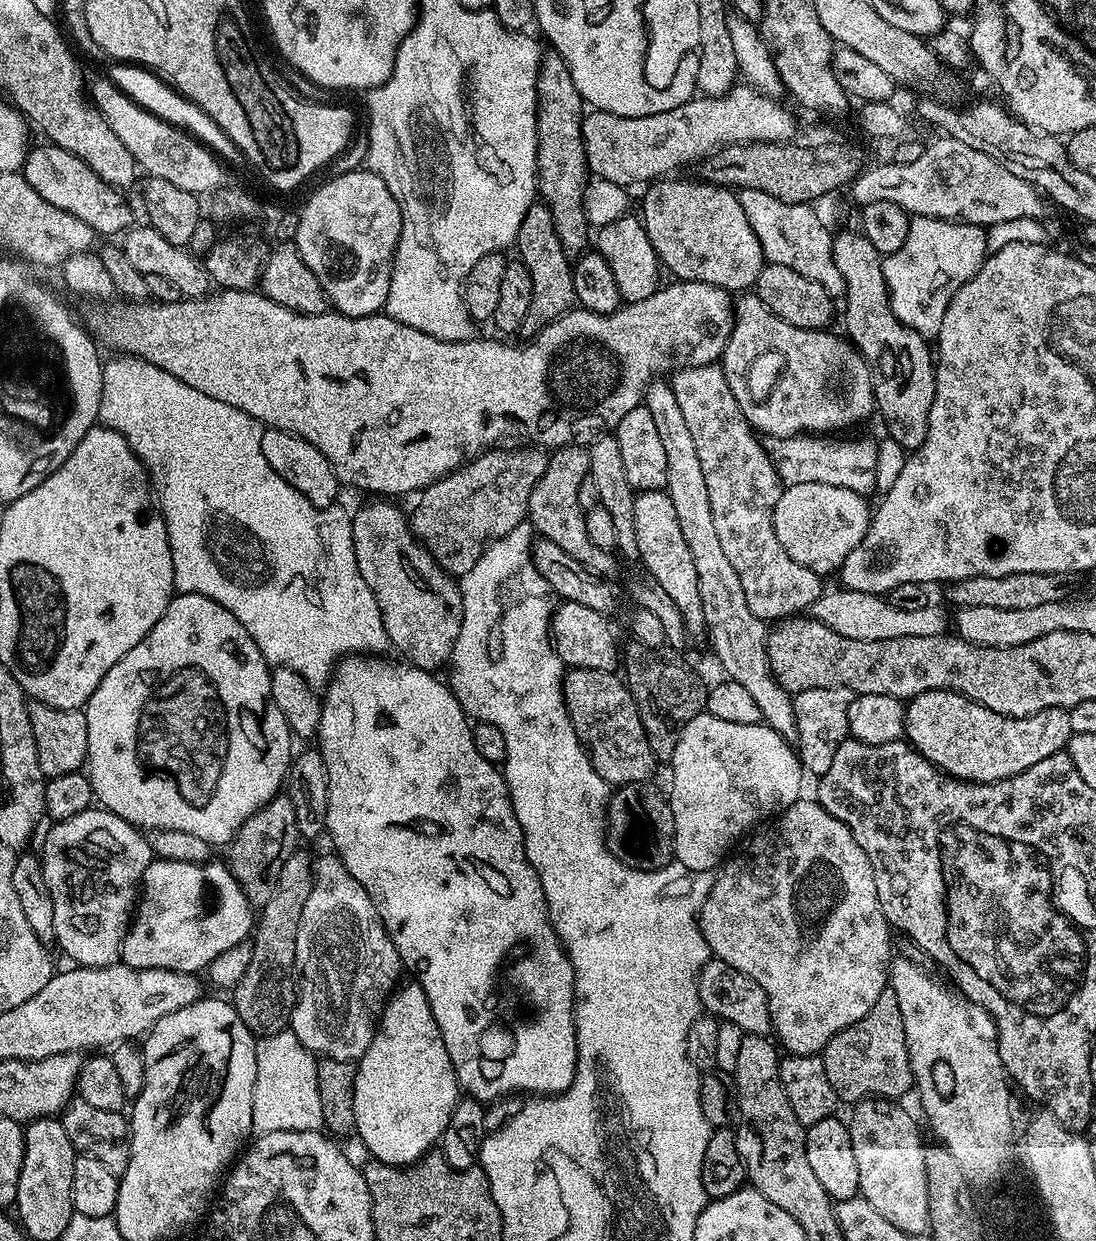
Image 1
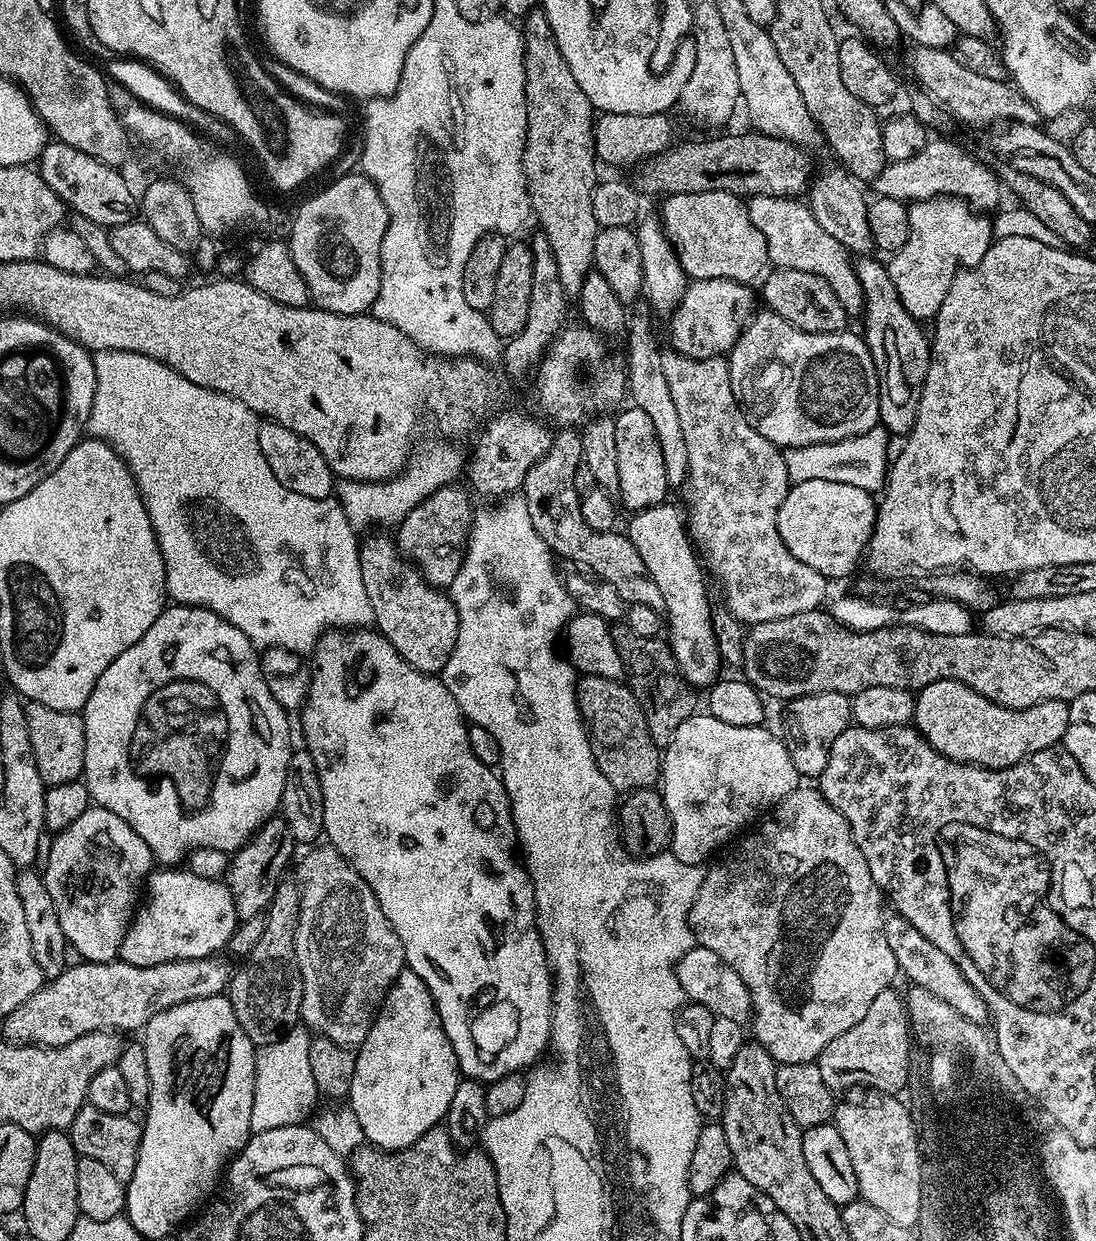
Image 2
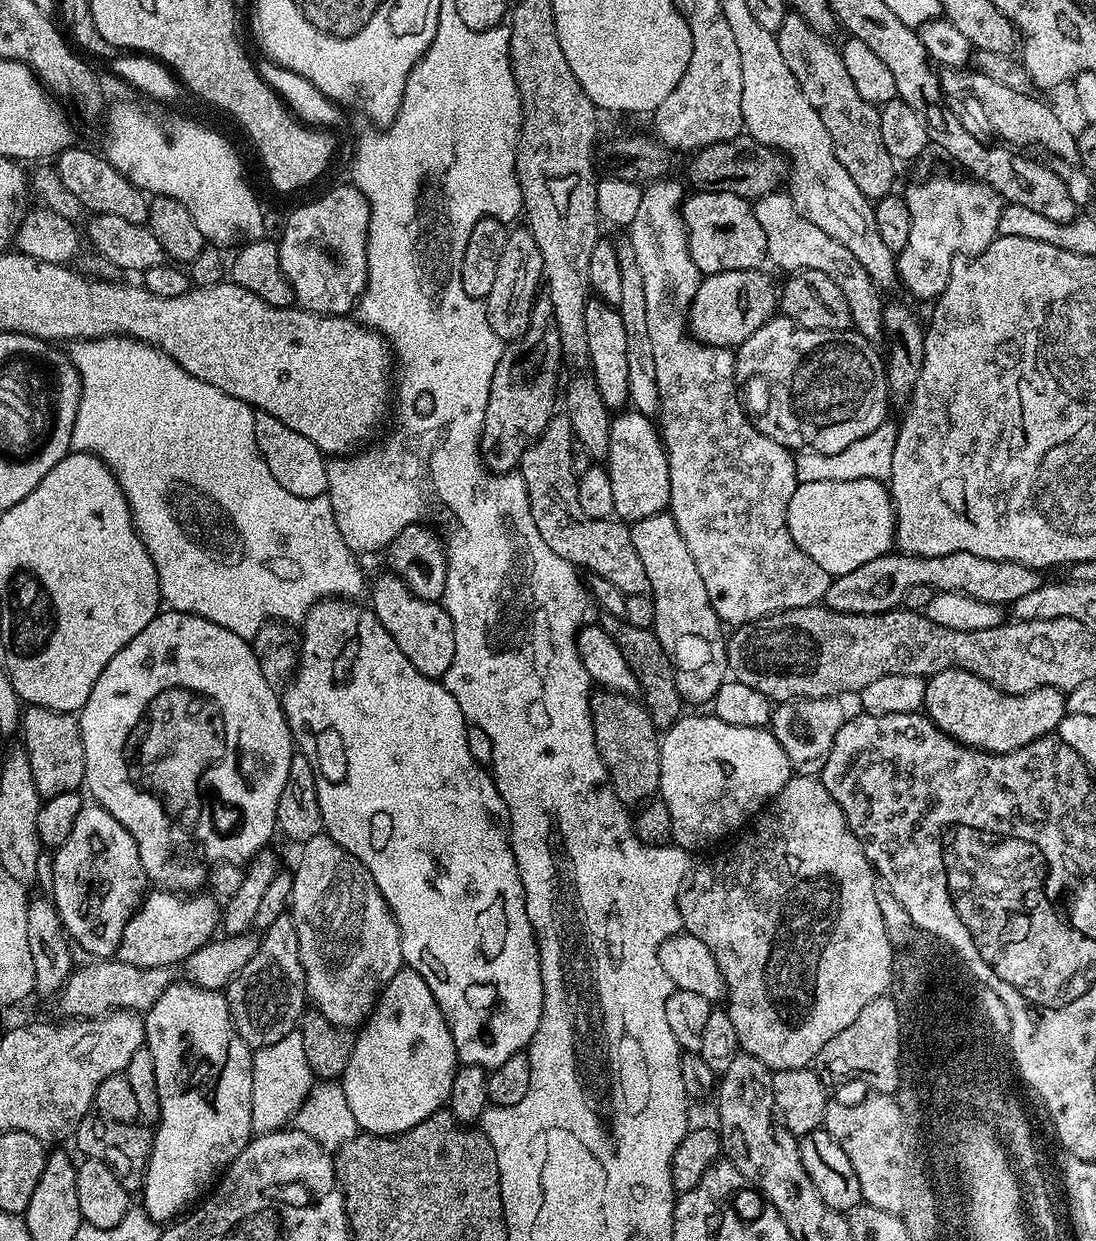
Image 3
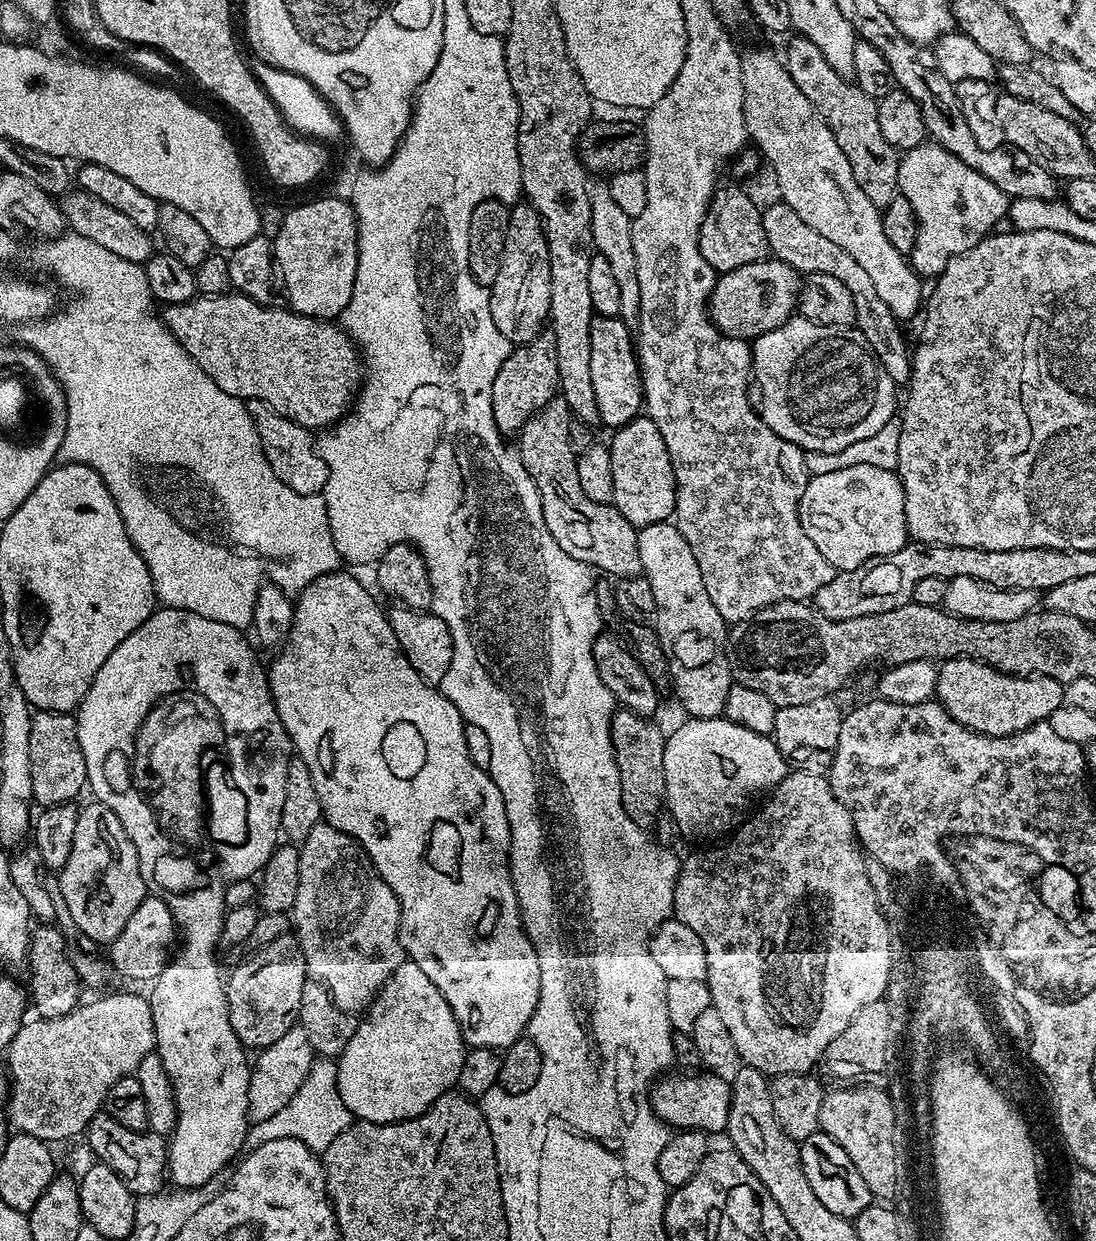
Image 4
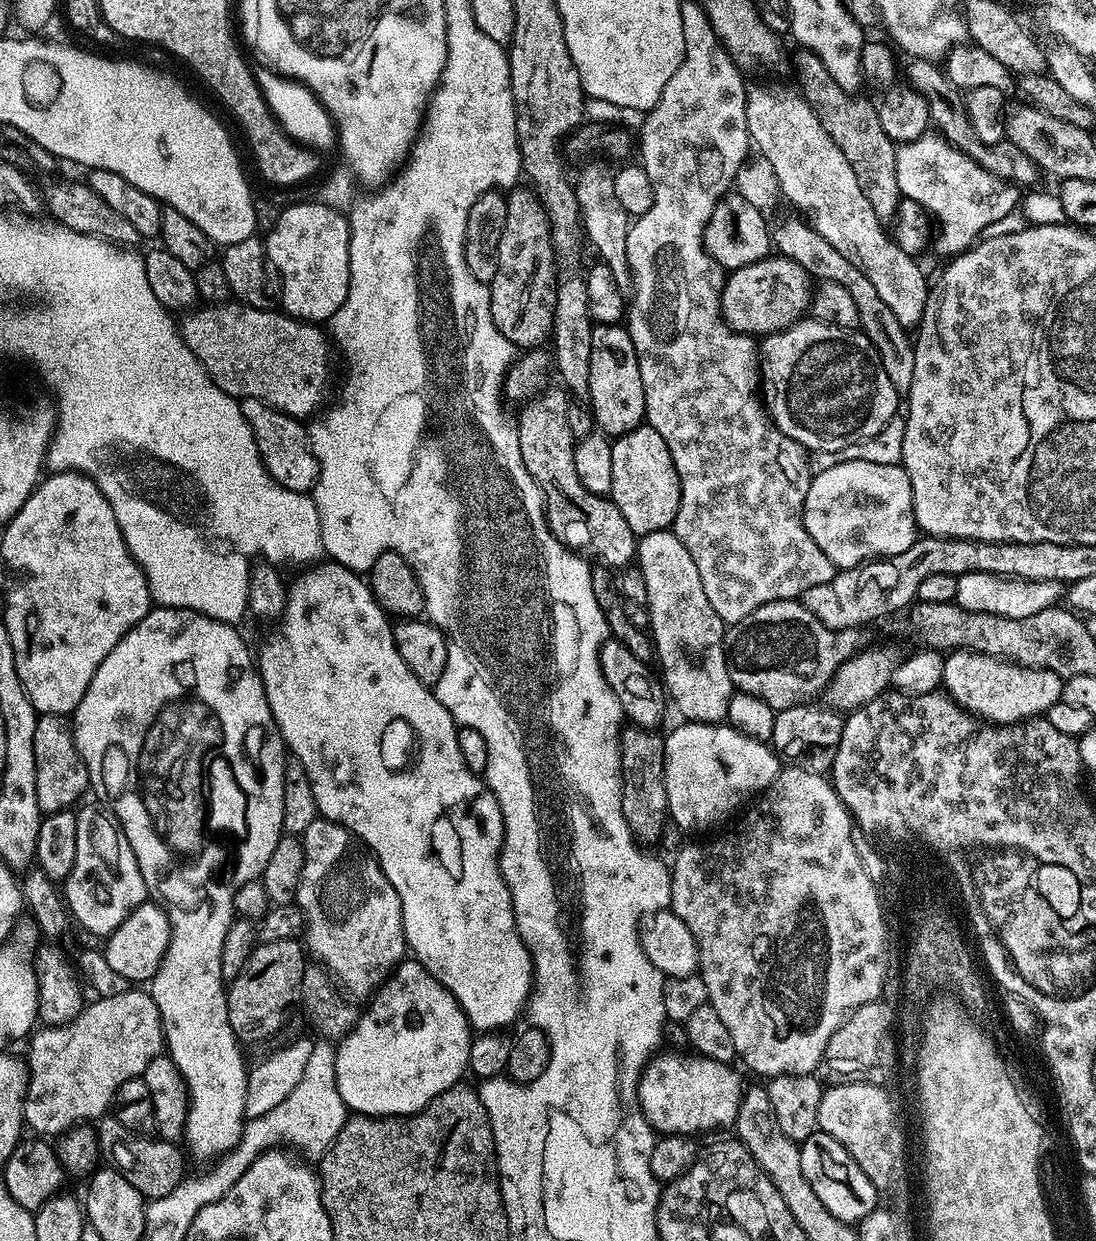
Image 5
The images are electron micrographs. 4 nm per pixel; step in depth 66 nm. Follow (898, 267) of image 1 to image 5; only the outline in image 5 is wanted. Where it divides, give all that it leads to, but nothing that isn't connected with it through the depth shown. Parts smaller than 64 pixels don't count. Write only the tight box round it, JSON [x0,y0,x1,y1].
[897,135,1022,258]

